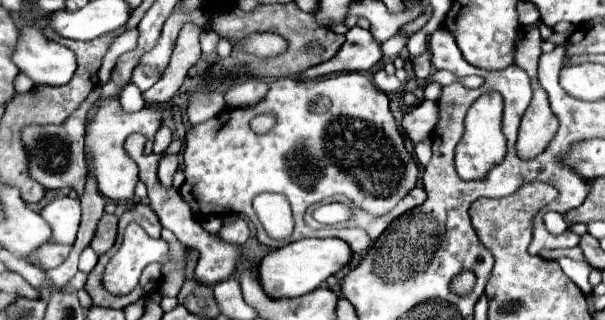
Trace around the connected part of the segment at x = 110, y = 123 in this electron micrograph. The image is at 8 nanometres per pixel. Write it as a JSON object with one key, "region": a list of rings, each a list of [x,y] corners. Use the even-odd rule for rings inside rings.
{"region":[[[120,95],[106,99],[96,115],[92,117],[92,121],[86,127],[86,143],[84,143],[84,153],[86,153],[86,161],[88,161],[88,171],[92,173],[92,177],[98,183],[98,191],[116,201],[116,203],[128,203],[134,199],[134,187],[138,183],[138,167],[136,163],[126,155],[124,151],[124,141],[130,133],[142,133],[146,135],[146,153],[152,153],[152,141],[154,141],[154,133],[156,129],[162,125],[162,113],[154,107],[144,107],[138,113],[126,113],[120,105]]]}

